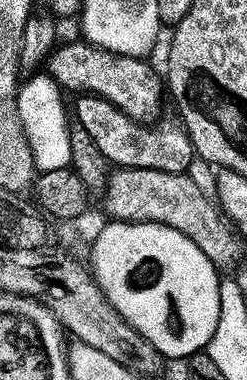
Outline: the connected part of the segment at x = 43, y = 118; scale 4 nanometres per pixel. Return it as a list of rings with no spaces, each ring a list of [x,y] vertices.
[[[38,71],[27,77],[30,78],[27,81],[25,78],[18,86],[18,114],[26,142],[32,151],[35,170],[38,173],[60,171],[69,166],[72,155],[68,137],[68,105],[62,102],[63,90],[50,78],[49,72]]]

